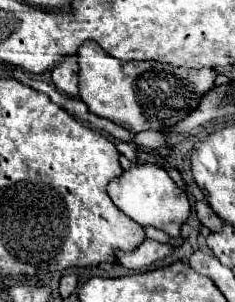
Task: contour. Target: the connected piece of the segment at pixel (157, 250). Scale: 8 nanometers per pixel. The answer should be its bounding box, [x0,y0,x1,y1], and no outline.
[116,240,172,268]

